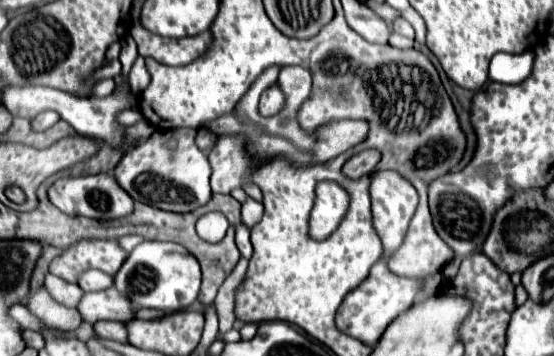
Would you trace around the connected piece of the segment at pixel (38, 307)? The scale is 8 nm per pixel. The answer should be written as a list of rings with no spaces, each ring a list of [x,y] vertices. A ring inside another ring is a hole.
[[[41,286],[35,294],[29,294],[27,308],[47,326],[61,328],[65,332],[71,332],[81,324],[81,314],[75,308],[67,308],[57,300],[53,300],[51,294],[45,290],[45,286]]]

